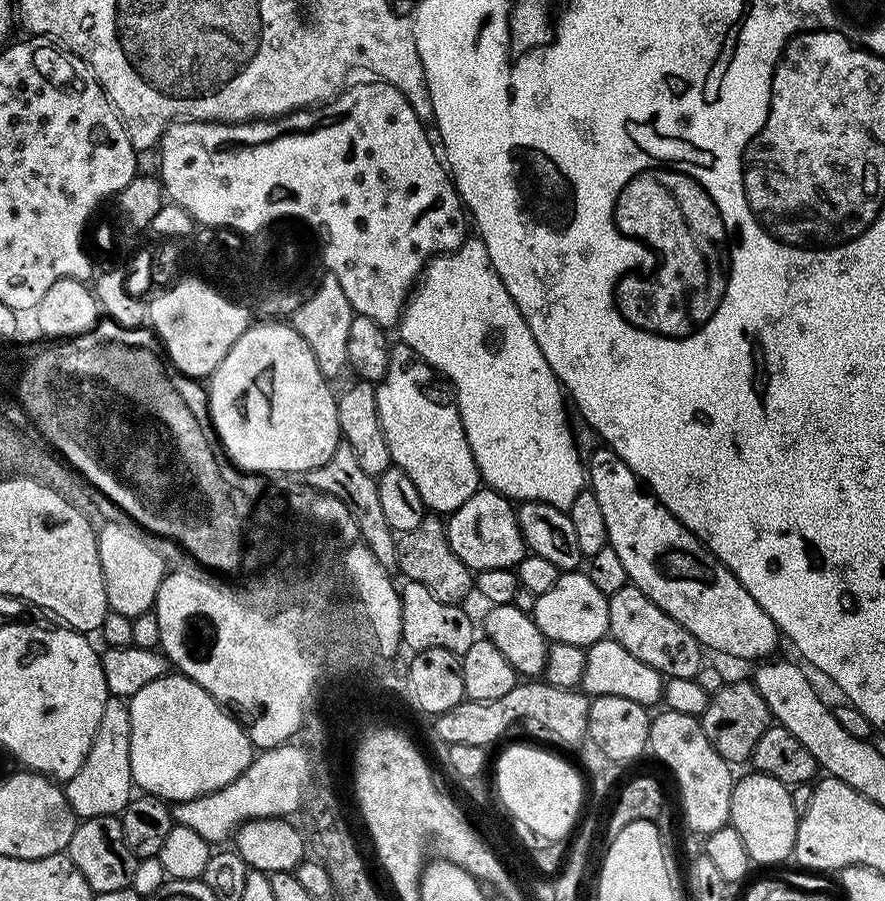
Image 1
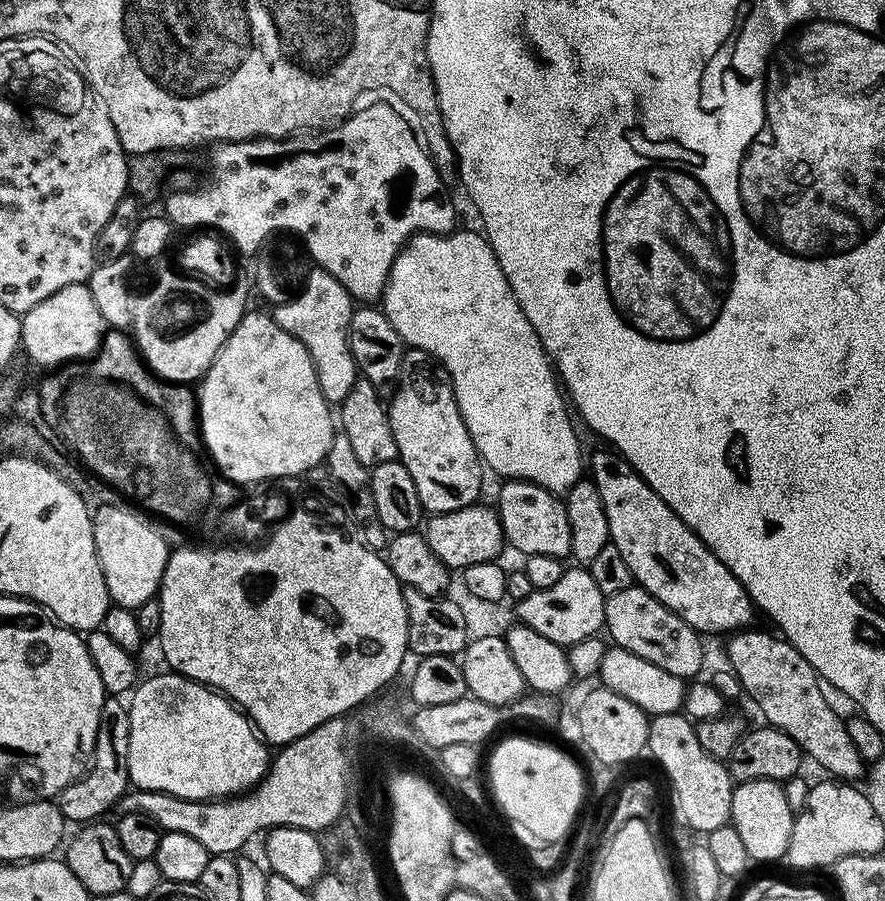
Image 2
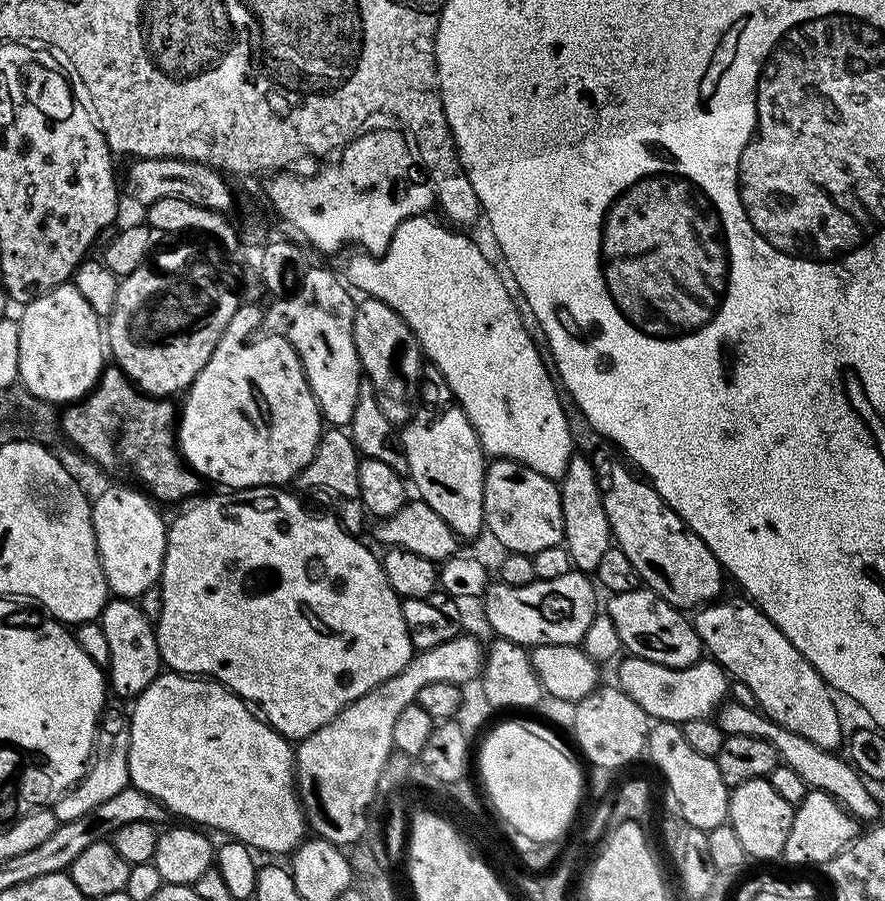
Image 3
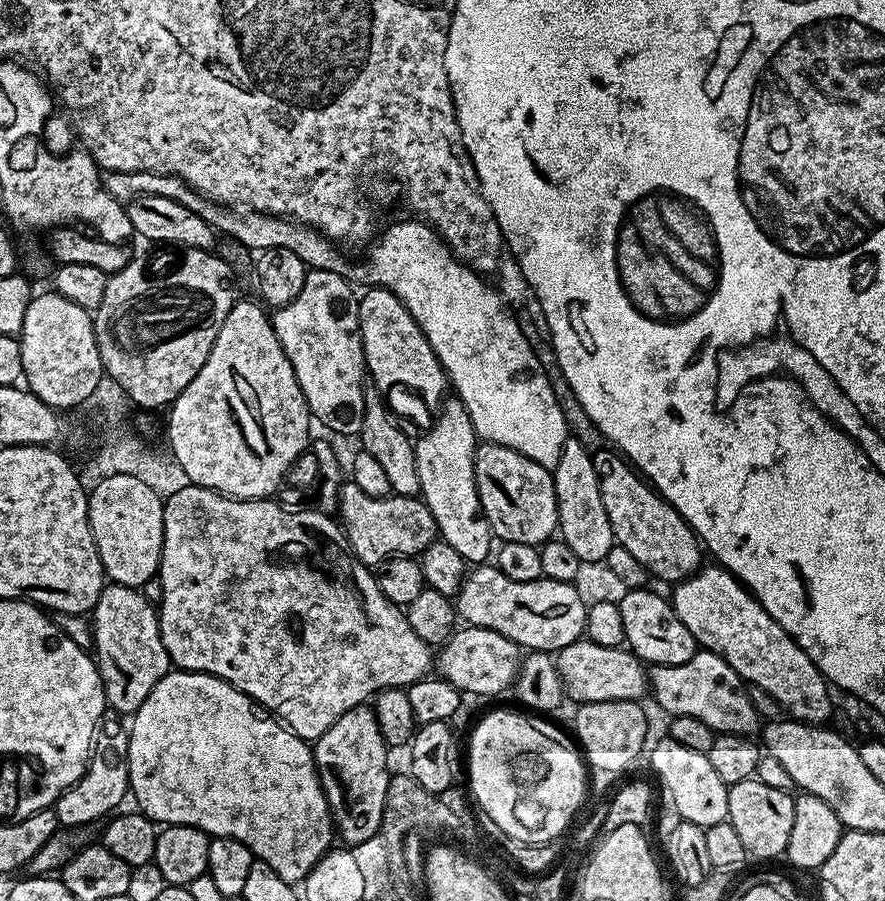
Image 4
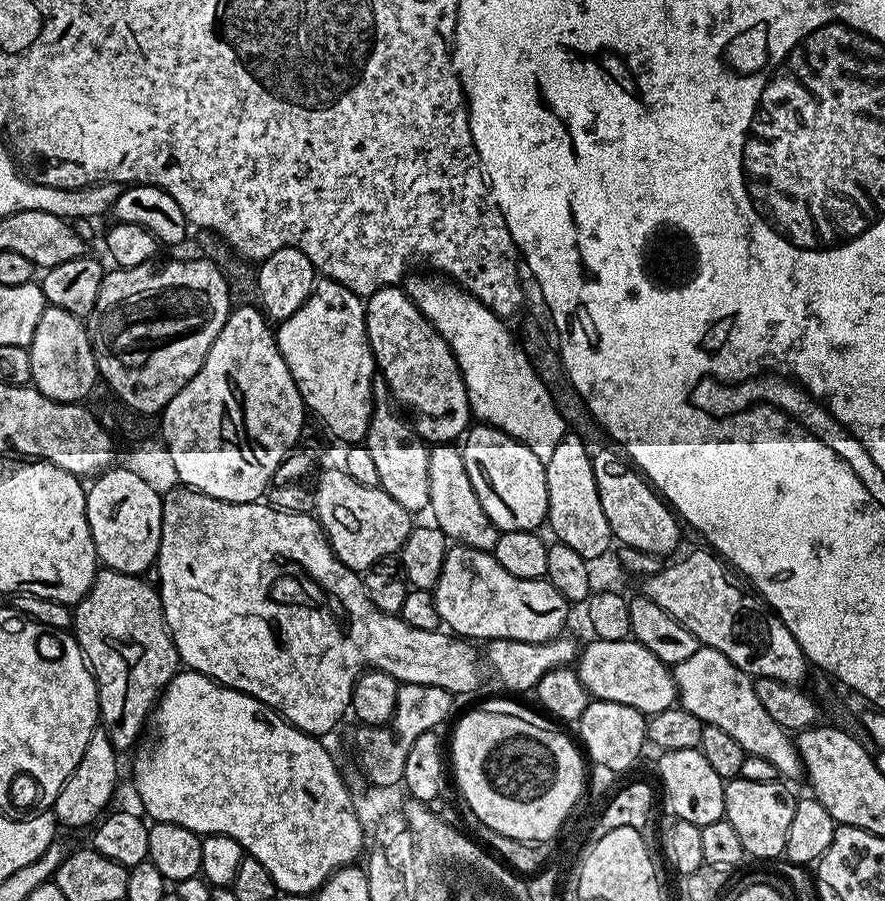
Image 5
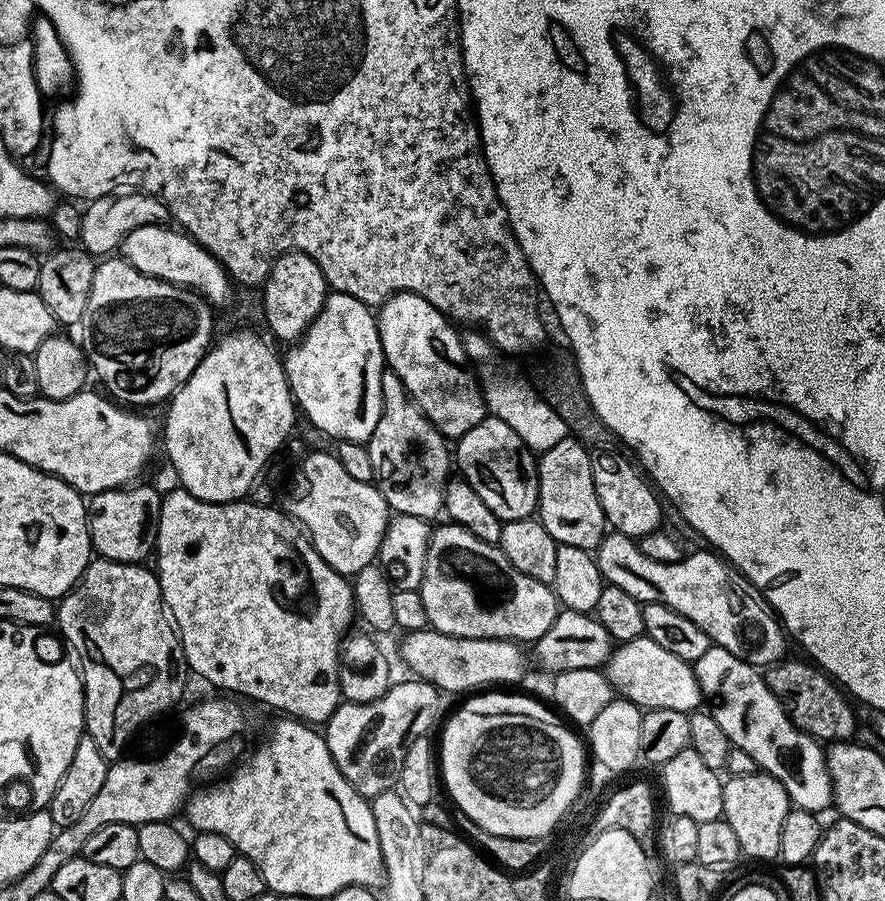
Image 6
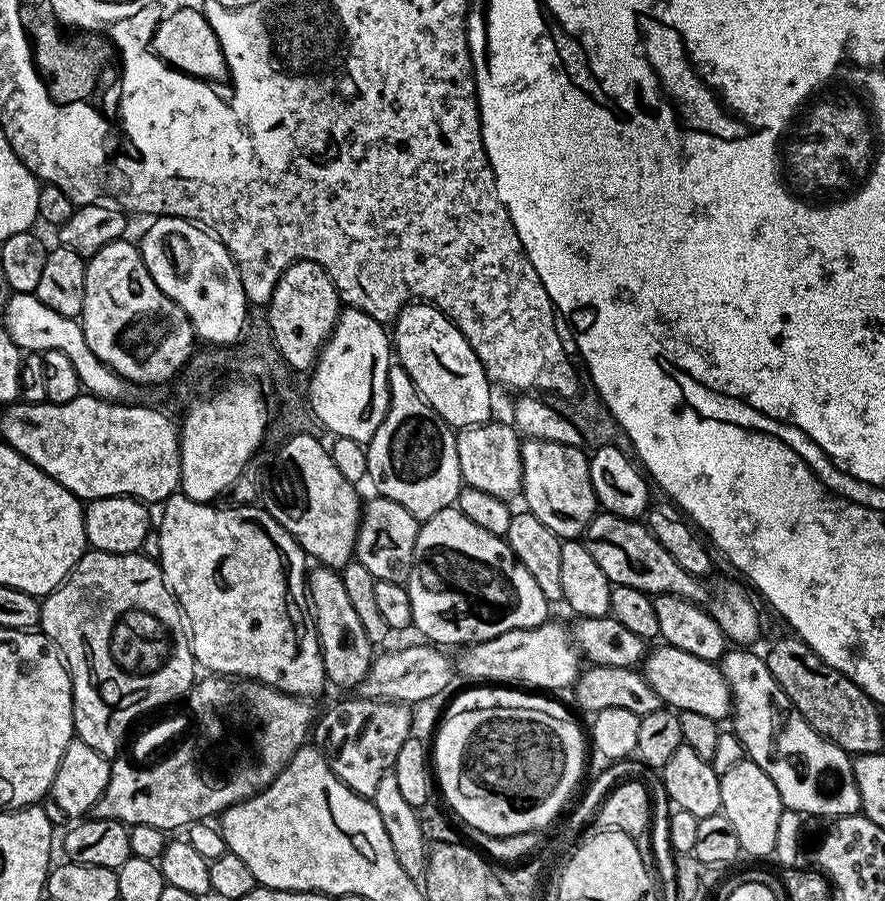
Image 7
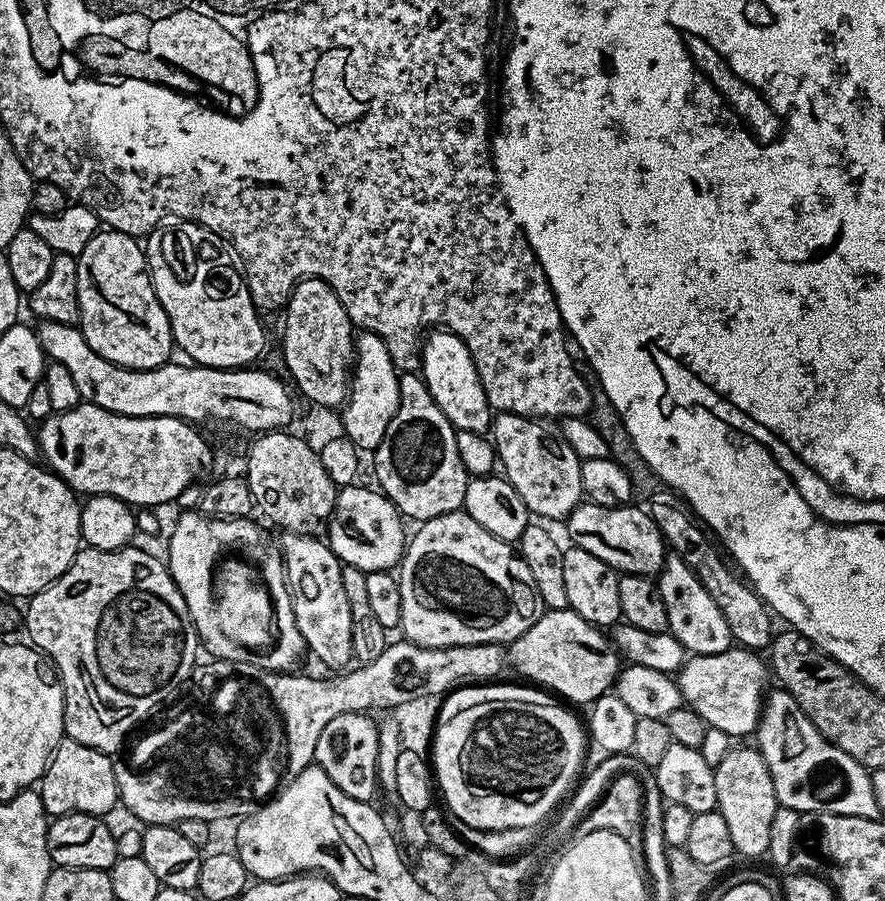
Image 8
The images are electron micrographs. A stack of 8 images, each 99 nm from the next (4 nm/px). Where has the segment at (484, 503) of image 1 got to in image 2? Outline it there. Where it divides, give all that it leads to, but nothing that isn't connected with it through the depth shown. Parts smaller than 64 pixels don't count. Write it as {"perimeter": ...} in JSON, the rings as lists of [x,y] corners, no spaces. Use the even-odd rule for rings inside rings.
{"perimeter":[[[484,502],[471,504],[457,512],[437,512],[429,515],[423,525],[422,535],[426,538],[430,550],[434,550],[434,554],[438,554],[440,561],[449,569],[466,569],[476,563],[490,563],[506,548],[500,513],[495,507],[487,508]]]}

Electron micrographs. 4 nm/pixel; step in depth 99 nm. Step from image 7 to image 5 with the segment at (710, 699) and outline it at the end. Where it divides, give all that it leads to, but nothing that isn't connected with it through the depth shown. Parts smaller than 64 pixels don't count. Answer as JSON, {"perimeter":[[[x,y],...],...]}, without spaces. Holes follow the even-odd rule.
{"perimeter":[[[631,638],[618,642],[606,642],[605,640],[589,639],[589,644],[583,645],[575,665],[580,676],[582,686],[588,691],[589,697],[606,702],[622,702],[622,706],[634,706],[634,710],[651,714],[661,712],[673,707],[677,703],[676,680],[672,676],[672,668],[661,662],[646,646],[642,646],[637,640]]]}

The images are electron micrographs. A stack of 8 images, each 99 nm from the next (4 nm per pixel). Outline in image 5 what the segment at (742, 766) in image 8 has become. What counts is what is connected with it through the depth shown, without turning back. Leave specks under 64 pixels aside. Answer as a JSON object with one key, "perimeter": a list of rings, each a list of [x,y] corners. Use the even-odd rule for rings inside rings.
{"perimeter":[[[739,778],[727,781],[724,786],[724,815],[734,826],[745,853],[760,860],[772,860],[784,856],[786,834],[790,834],[790,822],[794,822],[797,797],[791,796],[780,782],[750,782]]]}

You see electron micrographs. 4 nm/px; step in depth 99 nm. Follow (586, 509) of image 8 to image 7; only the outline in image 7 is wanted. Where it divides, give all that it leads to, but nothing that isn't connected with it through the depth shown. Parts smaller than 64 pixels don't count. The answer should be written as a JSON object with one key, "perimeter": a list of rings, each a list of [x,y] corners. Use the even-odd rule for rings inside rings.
{"perimeter":[[[601,511],[586,526],[582,543],[613,585],[634,586],[634,590],[642,590],[651,597],[681,596],[699,605],[705,603],[704,599],[708,596],[705,581],[682,570],[682,566],[678,566],[678,562],[674,562],[674,558],[670,558],[668,551],[654,538],[647,523],[639,519],[627,520],[624,516]]]}

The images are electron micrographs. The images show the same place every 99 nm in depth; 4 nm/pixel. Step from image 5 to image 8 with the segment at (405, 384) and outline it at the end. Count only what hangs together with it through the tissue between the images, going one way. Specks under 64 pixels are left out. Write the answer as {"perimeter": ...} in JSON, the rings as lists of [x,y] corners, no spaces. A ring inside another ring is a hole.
{"perimeter":[[[447,330],[429,331],[423,337],[418,355],[419,371],[424,377],[426,386],[453,428],[487,433],[492,427],[494,409],[488,404],[486,394],[482,390],[482,382],[478,378],[478,370],[474,366],[474,358],[462,342],[462,338]]]}

